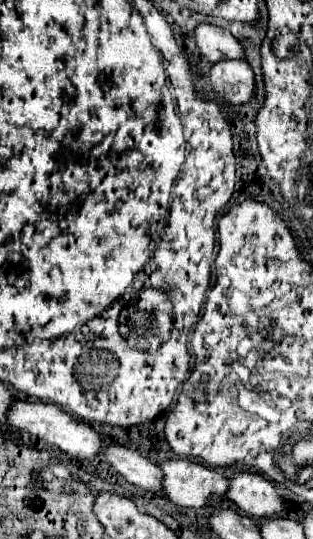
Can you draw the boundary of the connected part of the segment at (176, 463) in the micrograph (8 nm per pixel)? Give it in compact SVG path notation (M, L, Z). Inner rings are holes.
M170 459L160 463L164 471L164 493L180 507L200 509L206 507L212 497L226 497L228 479L200 463L190 459Z

